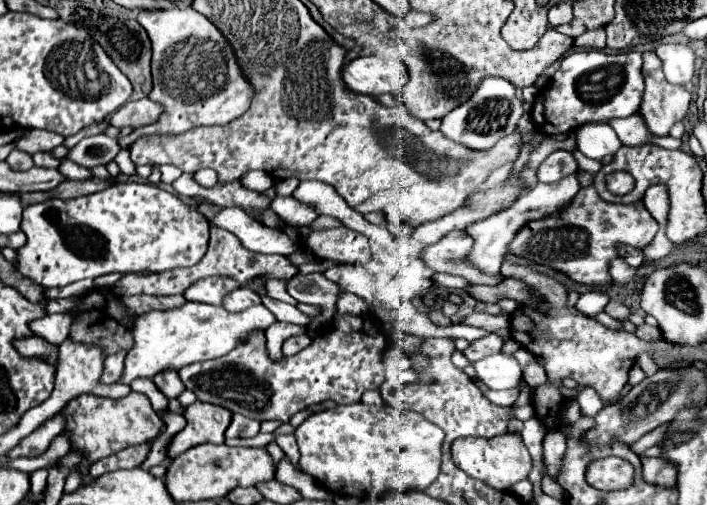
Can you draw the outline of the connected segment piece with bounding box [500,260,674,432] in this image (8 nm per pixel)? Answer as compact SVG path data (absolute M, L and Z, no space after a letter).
M506 260L500 268L502 276L514 278L524 282L532 292L534 298L544 300L550 304L550 310L544 314L536 306L520 306L512 316L510 316L510 334L512 338L528 352L534 356L540 356L544 362L546 376L550 384L536 386L532 390L532 406L536 418L546 426L548 430L566 430L568 422L562 418L562 408L566 404L566 396L562 394L562 380L564 378L574 378L580 386L592 386L604 404L616 404L620 400L620 390L626 384L628 370L634 366L638 354L642 352L656 352L656 350L670 350L674 344L670 342L644 342L638 340L638 336L630 332L614 332L600 324L596 318L582 314L576 308L566 306L568 300L568 286L552 276L546 276L530 266L522 266L516 262Z

